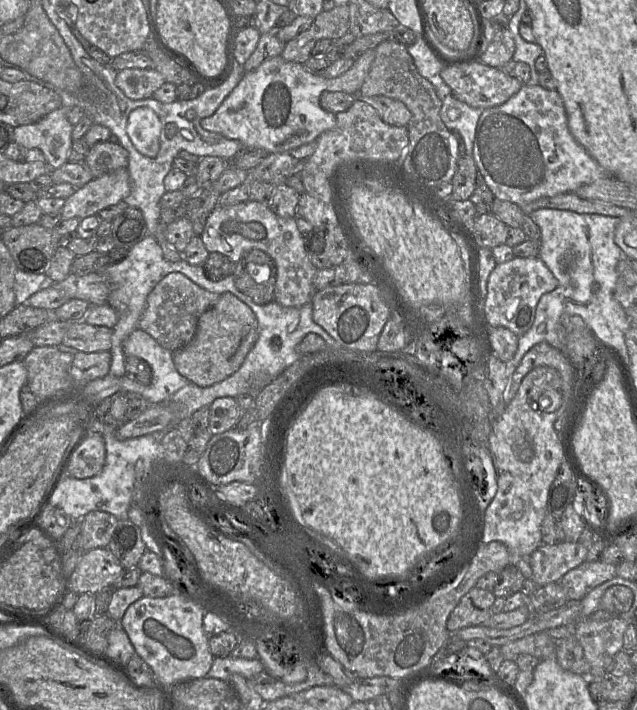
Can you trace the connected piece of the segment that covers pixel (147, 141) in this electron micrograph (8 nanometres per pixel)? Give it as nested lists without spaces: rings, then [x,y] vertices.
[[[149,108],[133,110],[127,122],[127,133],[134,147],[144,156],[154,158],[160,149],[160,122]]]

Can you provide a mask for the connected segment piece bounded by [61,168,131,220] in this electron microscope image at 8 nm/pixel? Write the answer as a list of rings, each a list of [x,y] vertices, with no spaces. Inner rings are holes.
[[[128,168],[93,178],[70,197],[65,199],[61,210],[61,220],[83,219],[98,213],[130,194],[130,175]]]

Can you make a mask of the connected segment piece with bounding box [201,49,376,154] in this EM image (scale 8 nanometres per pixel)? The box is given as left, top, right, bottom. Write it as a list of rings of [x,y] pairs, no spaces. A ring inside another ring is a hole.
[[[376,49],[366,51],[346,73],[331,79],[314,75],[306,70],[304,64],[288,62],[281,56],[268,59],[255,70],[245,73],[216,112],[202,119],[201,126],[237,140],[243,147],[263,149],[269,154],[290,151],[314,142],[337,123],[336,114],[321,107],[321,94],[345,92],[359,95],[375,55]]]

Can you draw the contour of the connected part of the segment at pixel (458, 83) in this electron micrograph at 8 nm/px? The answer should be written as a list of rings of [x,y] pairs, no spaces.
[[[480,61],[443,66],[441,77],[456,99],[470,107],[479,109],[487,109],[504,104],[524,85],[519,79],[504,73],[502,69],[490,67]]]

